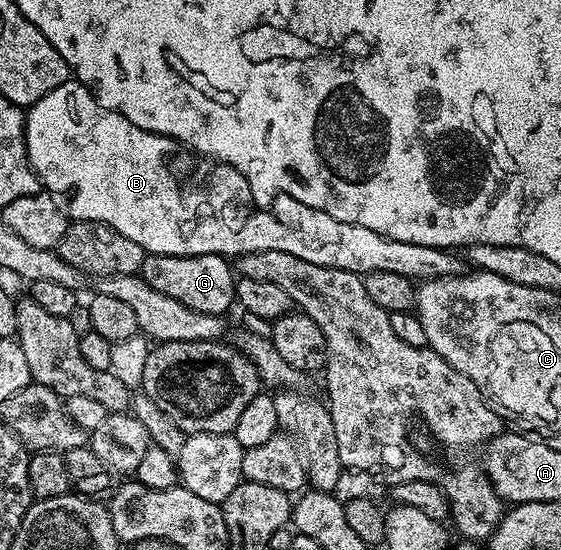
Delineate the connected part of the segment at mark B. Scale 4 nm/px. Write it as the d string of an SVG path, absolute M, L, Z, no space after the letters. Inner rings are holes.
M69 78L62 86L58 86L58 90L50 90L50 94L38 98L38 102L31 104L24 117L24 137L26 138L28 160L32 164L33 170L36 171L36 177L40 180L41 185L52 194L69 192L72 195L68 200L68 204L66 200L66 211L73 221L93 220L99 224L110 226L114 230L118 230L118 234L122 234L122 238L130 238L130 242L138 242L138 246L142 246L145 253L153 256L157 256L158 254L170 254L171 256L214 254L215 256L223 256L225 258L239 258L251 252L282 250L285 254L294 254L294 258L306 258L306 262L314 262L314 266L330 266L338 270L350 270L351 272L361 274L389 272L390 274L404 276L413 282L441 280L447 276L462 276L466 272L465 261L461 257L460 261L456 257L459 255L455 251L446 248L435 248L434 246L418 246L414 242L391 240L382 234L374 234L374 230L366 230L366 226L354 226L350 222L338 222L334 218L330 218L330 214L326 214L322 210L314 210L305 204L293 203L291 206L288 206L292 208L282 209L277 216L272 212L259 212L256 209L259 207L257 207L252 199L252 188L246 182L244 175L238 170L234 170L229 164L221 164L219 162L211 164L205 162L192 149L185 148L183 144L179 144L178 141L170 139L169 136L154 134L153 132L147 132L138 126L134 126L134 122L130 122L130 118L126 118L117 112L111 112L109 108L103 108L92 97L91 90L75 78Z

